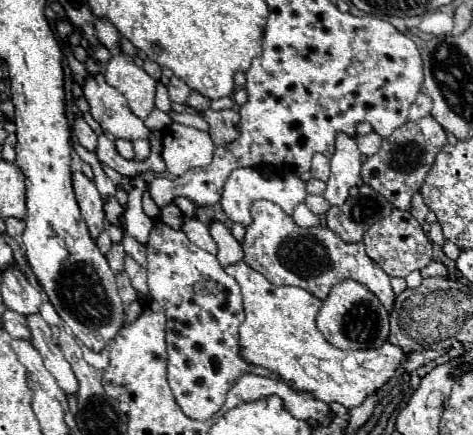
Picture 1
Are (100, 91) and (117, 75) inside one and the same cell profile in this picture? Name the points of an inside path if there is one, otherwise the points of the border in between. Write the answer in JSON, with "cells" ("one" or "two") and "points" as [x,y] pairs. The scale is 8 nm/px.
{"cells":"two","points":[[104,75],[107,83],[123,94],[129,109],[139,119],[143,120]]}

